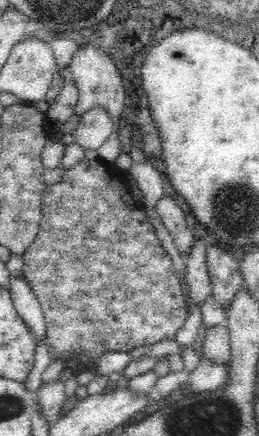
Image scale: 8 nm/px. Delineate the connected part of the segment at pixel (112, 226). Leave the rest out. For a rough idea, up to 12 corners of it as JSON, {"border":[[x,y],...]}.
{"border":[[125,171],[44,191],[21,255],[53,360],[174,339],[186,290]]}

